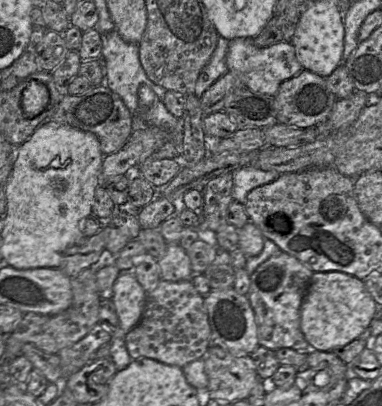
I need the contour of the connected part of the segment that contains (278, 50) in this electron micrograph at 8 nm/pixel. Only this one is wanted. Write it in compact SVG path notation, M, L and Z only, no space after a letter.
M235 38L229 41L226 54L228 71L237 75L251 91L275 96L280 85L303 70L290 42L278 42L269 47L257 47L252 38Z

